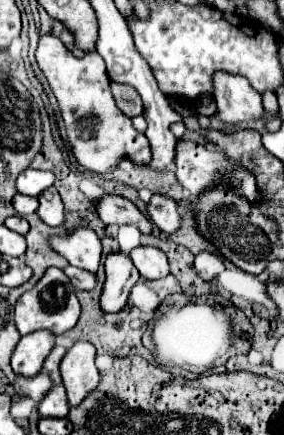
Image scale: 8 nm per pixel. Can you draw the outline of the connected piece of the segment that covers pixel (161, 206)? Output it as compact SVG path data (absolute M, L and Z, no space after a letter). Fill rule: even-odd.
M154 195L152 201L148 203L148 215L152 223L164 231L164 233L174 233L180 229L180 213L178 213L178 203L170 197L164 195Z

